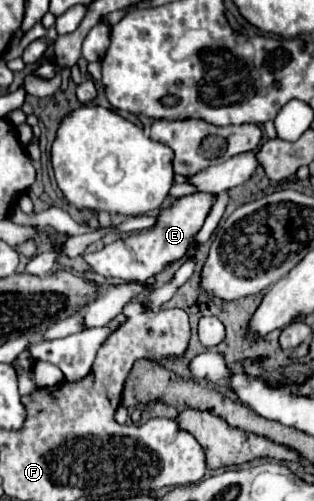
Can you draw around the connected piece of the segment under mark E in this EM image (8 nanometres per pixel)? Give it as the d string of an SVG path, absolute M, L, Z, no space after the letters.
M191 193L191 195L179 197L173 205L159 211L155 225L149 231L117 239L99 251L83 253L81 257L89 263L89 267L95 273L103 277L115 277L125 283L145 283L157 273L161 273L167 265L185 259L187 253L193 255L191 249L199 249L195 235L203 227L203 221L209 215L215 199L217 195L211 195L211 193Z

